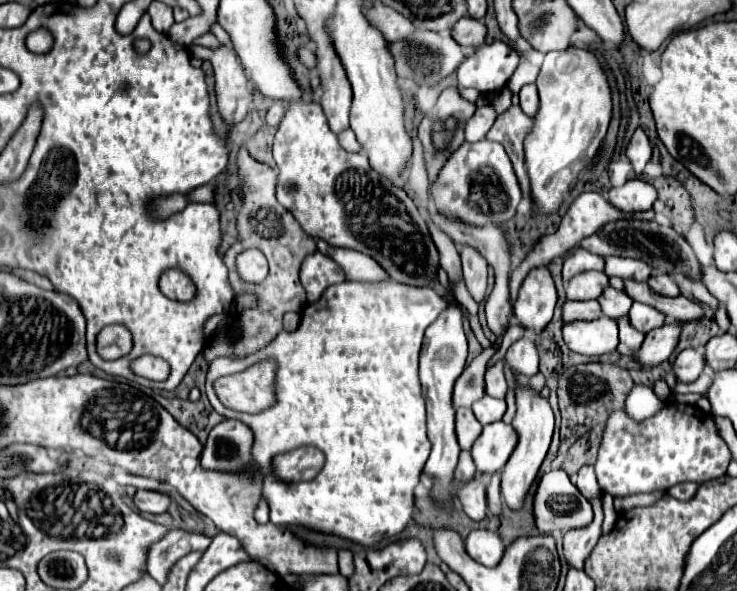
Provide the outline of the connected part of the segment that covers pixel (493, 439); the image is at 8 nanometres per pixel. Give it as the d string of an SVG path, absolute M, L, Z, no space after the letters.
M503 420L487 424L481 436L475 440L471 448L473 462L479 474L495 474L499 472L517 444L517 430Z

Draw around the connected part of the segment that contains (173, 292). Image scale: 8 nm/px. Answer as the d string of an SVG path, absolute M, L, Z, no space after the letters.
M179 268L165 270L159 278L159 288L167 298L175 300L193 300L197 294L197 288L191 282L191 278Z

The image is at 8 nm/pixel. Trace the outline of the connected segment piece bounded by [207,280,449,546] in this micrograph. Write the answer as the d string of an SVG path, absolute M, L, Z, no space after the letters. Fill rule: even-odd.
M381 280L381 282L341 282L341 284L335 284L335 286L329 286L323 296L313 302L313 304L307 304L303 310L301 316L301 322L299 322L299 328L295 332L279 332L267 346L259 348L257 352L245 356L245 358L233 358L233 356L221 356L217 360L211 362L209 366L209 374L207 374L207 398L211 402L211 406L225 418L237 418L241 422L245 422L247 426L251 426L253 434L255 434L255 444L253 444L253 458L255 462L261 466L261 472L265 474L265 480L263 480L263 494L267 496L267 502L269 502L269 508L271 508L271 522L273 524L291 524L291 526L303 526L307 530L315 530L315 532L321 532L321 534L333 534L333 536L339 536L339 538L345 538L345 540L351 540L351 542L357 542L361 546L373 546L373 544L379 544L381 540L387 540L387 538L393 538L397 534L401 534L409 520L413 518L413 512L415 512L415 486L419 482L419 476L421 476L421 470L427 462L427 456L429 456L429 438L427 438L427 426L425 426L425 400L423 400L423 392L421 392L421 380L419 380L419 350L421 350L421 340L423 340L423 332L425 328L437 320L437 316L447 308L447 300L443 300L441 296L437 296L431 288L413 288L413 286L405 286L405 284L397 284L393 280ZM265 358L275 358L277 360L277 376L275 378L275 396L277 398L277 404L269 410L263 410L259 414L245 414L245 412L233 412L229 408L225 408L215 390L213 390L213 382L221 376L229 376L229 374L237 374L245 368L249 368L251 364L257 364ZM301 446L315 446L319 448L323 454L325 454L325 464L321 468L321 472L317 474L315 480L307 480L307 482L283 482L283 480L277 480L273 474L271 474L271 462L273 462L273 456L277 454L285 454L285 452L291 452L295 448L301 448Z

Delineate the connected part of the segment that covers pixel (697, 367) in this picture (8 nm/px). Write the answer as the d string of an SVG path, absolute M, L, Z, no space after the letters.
M687 348L683 350L677 360L675 360L675 374L677 374L677 380L681 382L693 382L701 376L703 368L705 368L705 356L703 356L703 350L697 350L697 348Z

